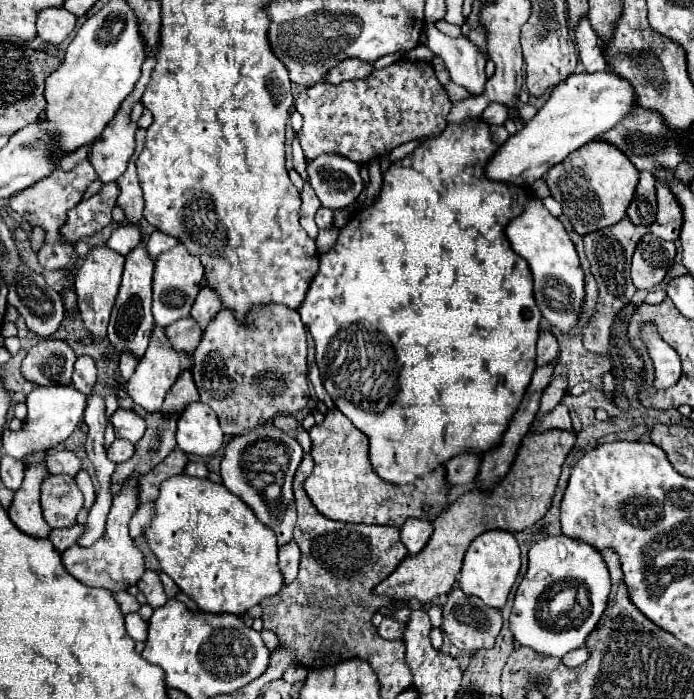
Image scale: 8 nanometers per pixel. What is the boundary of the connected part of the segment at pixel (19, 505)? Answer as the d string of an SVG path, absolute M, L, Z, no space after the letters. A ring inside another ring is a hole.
M37 462L25 470L25 480L21 484L21 490L15 492L13 502L9 506L9 518L13 524L35 538L47 538L51 528L45 522L41 514L41 502L39 502L39 488L41 480L47 476L45 464Z

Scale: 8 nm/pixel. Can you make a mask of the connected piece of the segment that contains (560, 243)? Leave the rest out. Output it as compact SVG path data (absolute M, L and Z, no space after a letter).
M533 200L527 204L521 216L509 222L505 234L511 242L511 248L529 262L535 280L535 302L543 318L551 326L561 330L561 334L571 334L581 322L585 304L585 274L581 270L581 260L567 230L555 216L545 210L539 200Z

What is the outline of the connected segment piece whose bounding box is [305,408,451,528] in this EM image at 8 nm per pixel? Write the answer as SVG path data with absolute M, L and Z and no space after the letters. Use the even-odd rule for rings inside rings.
M331 408L323 424L315 424L309 430L309 436L313 440L315 468L305 480L305 492L325 518L401 528L407 518L433 522L447 510L451 486L445 478L445 466L437 466L413 484L385 482L369 462L369 440L337 408Z

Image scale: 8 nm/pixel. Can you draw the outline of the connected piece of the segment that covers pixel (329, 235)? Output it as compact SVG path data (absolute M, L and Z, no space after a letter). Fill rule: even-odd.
M331 226L329 230L319 230L319 234L317 234L317 238L315 238L319 254L329 252L329 250L335 246L337 236L339 236L339 228L337 228L337 226Z

